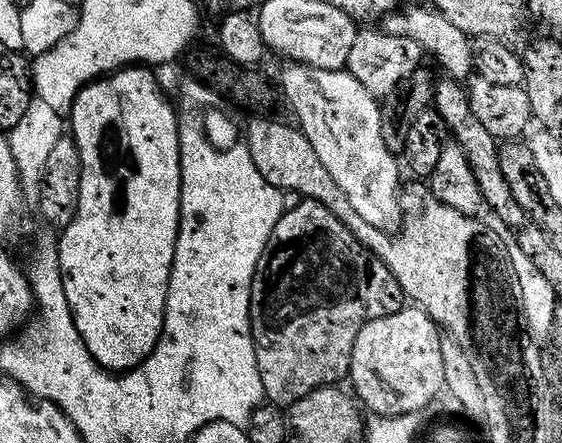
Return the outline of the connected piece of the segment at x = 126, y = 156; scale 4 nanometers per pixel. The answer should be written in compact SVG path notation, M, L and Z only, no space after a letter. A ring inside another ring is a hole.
M127 66L109 72L99 79L90 81L87 85L80 89L80 92L73 100L72 111L70 113L70 135L78 146L78 154L82 158L82 178L80 179L80 193L78 194L78 210L74 214L74 218L59 233L60 248L58 247L58 259L60 261L60 277L62 278L62 290L66 292L66 302L72 311L72 321L78 330L78 334L82 338L82 342L86 346L86 350L90 350L90 354L96 359L96 363L101 368L107 368L109 372L117 374L127 372L130 368L137 368L138 365L147 358L154 350L154 346L160 337L162 330L162 322L164 321L164 303L168 297L168 279L170 278L170 270L172 269L172 259L174 258L174 246L176 245L176 235L178 234L178 226L180 225L180 125L178 123L177 109L172 109L172 104L166 97L160 93L160 84L156 81L156 76L151 67L148 66Z

